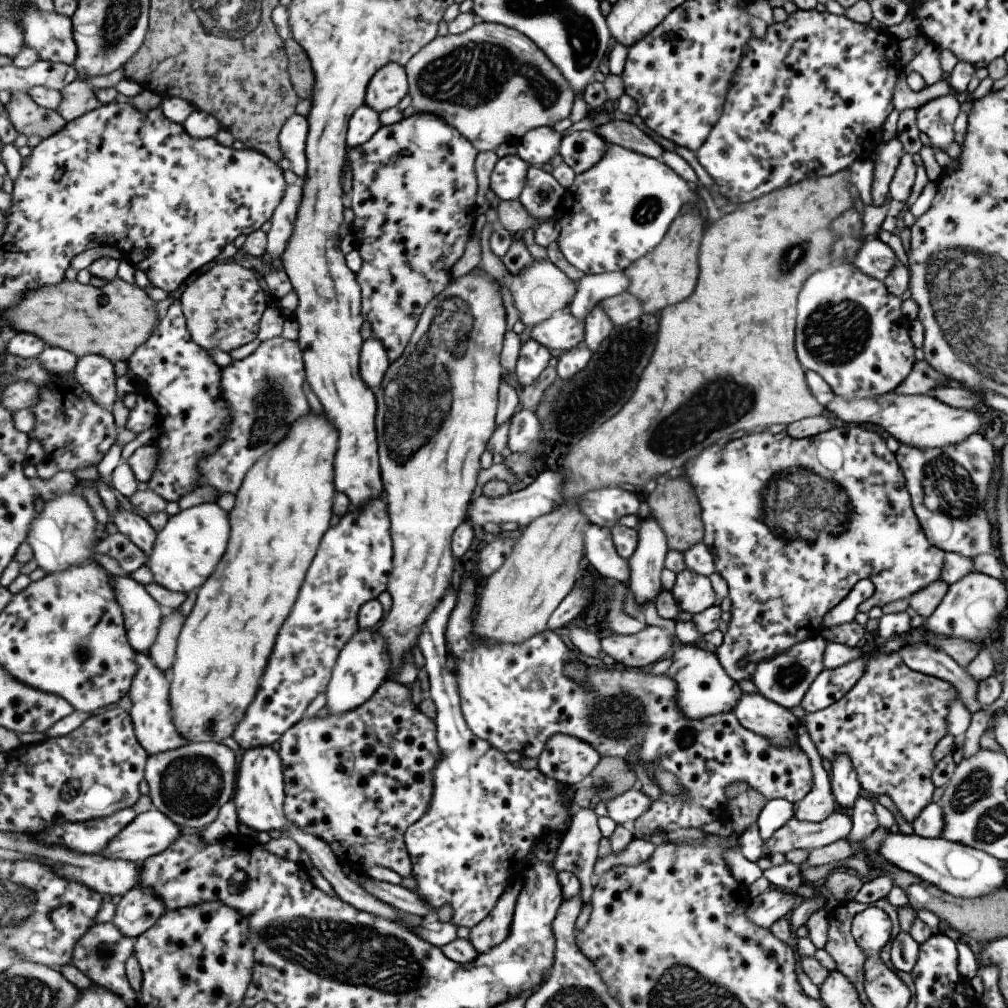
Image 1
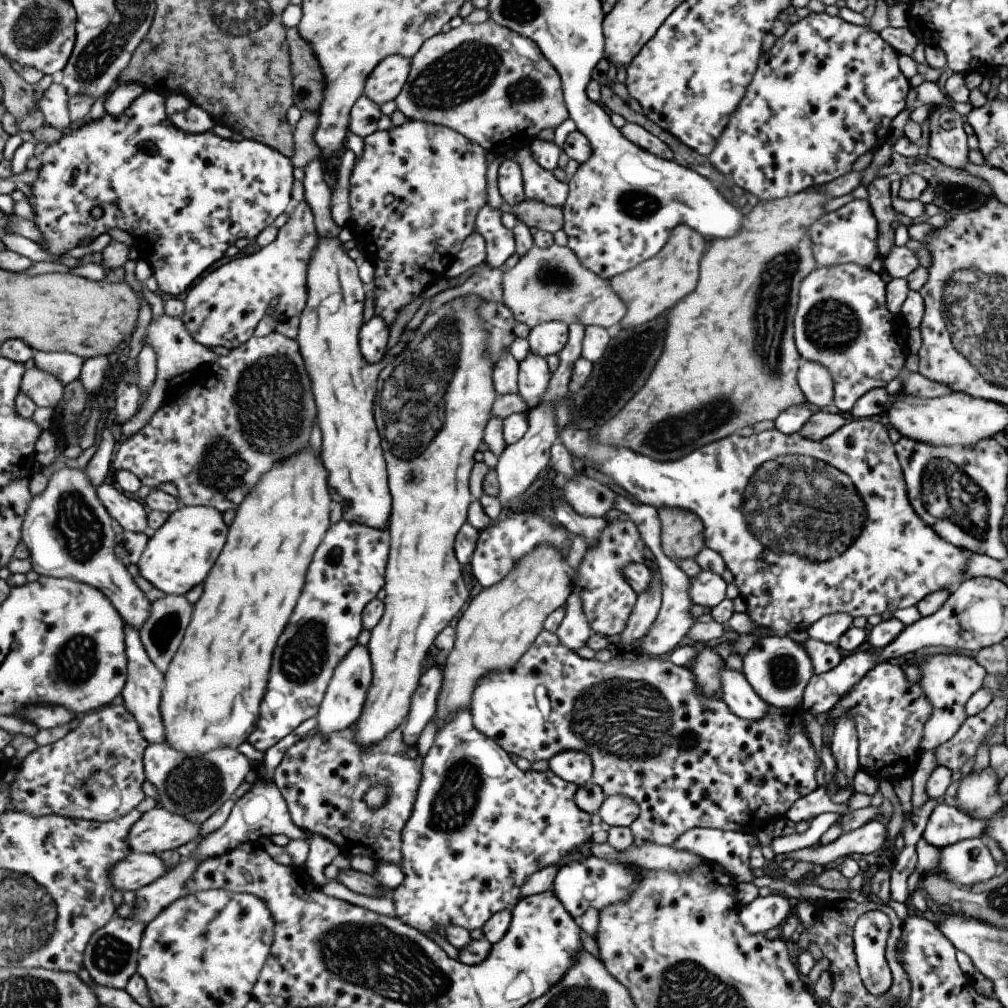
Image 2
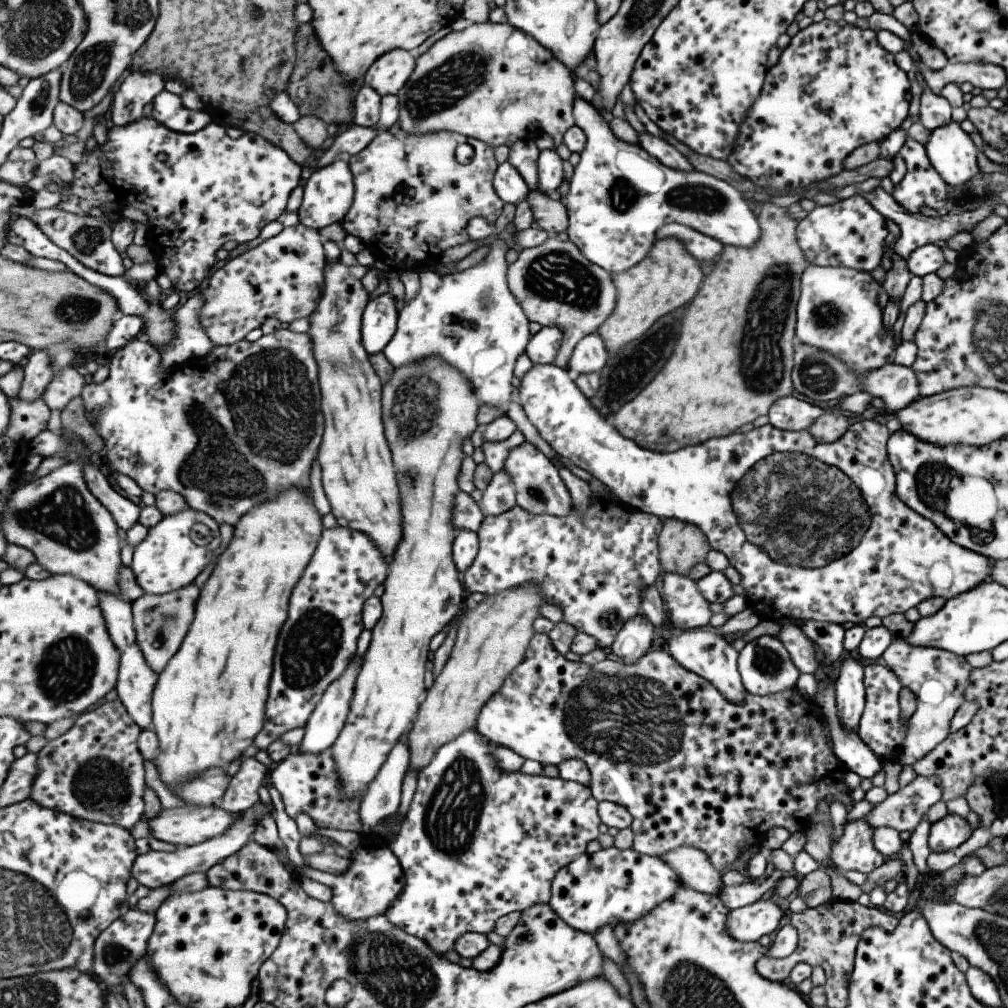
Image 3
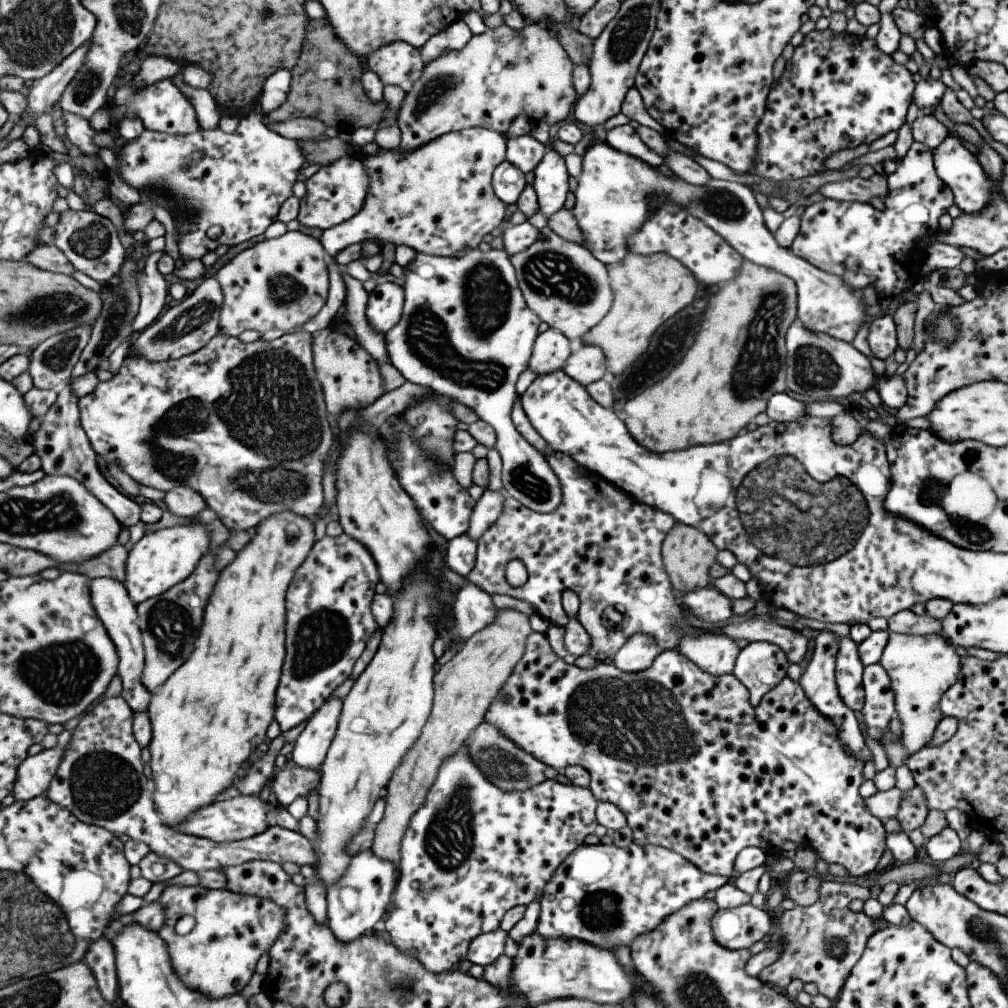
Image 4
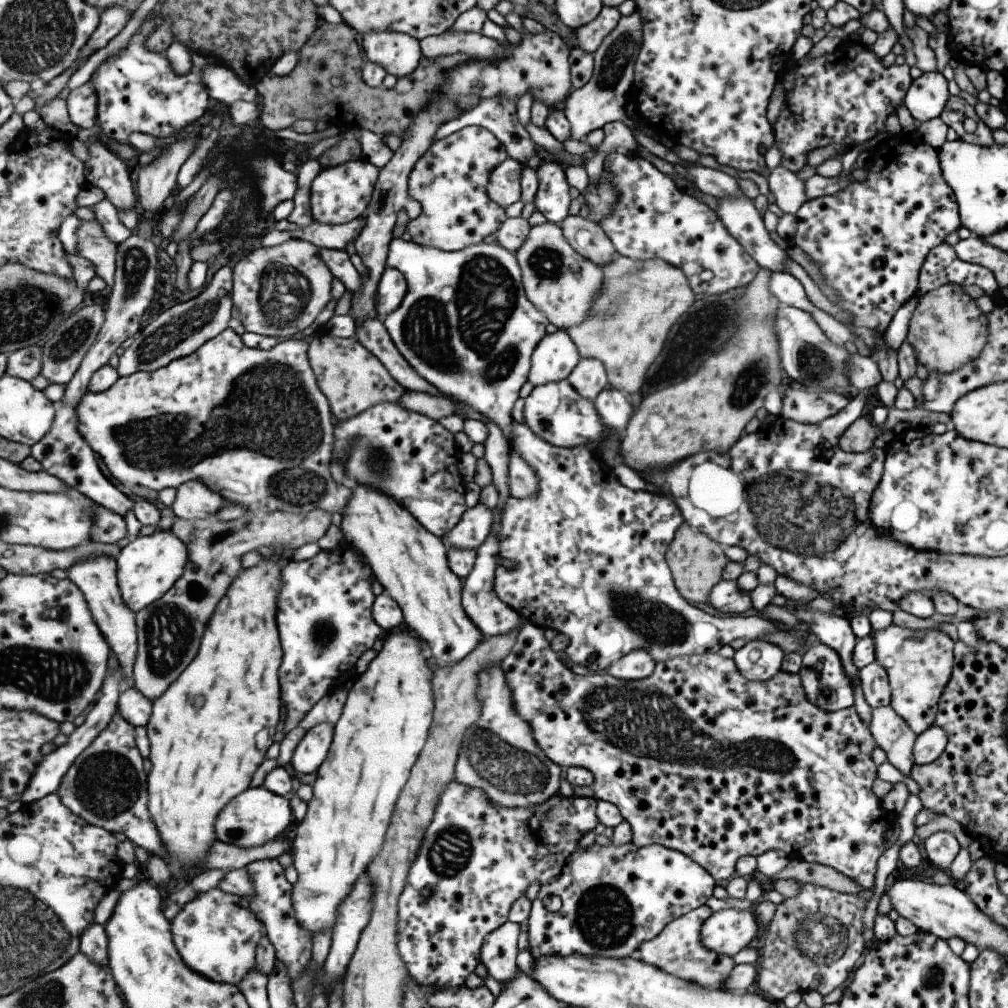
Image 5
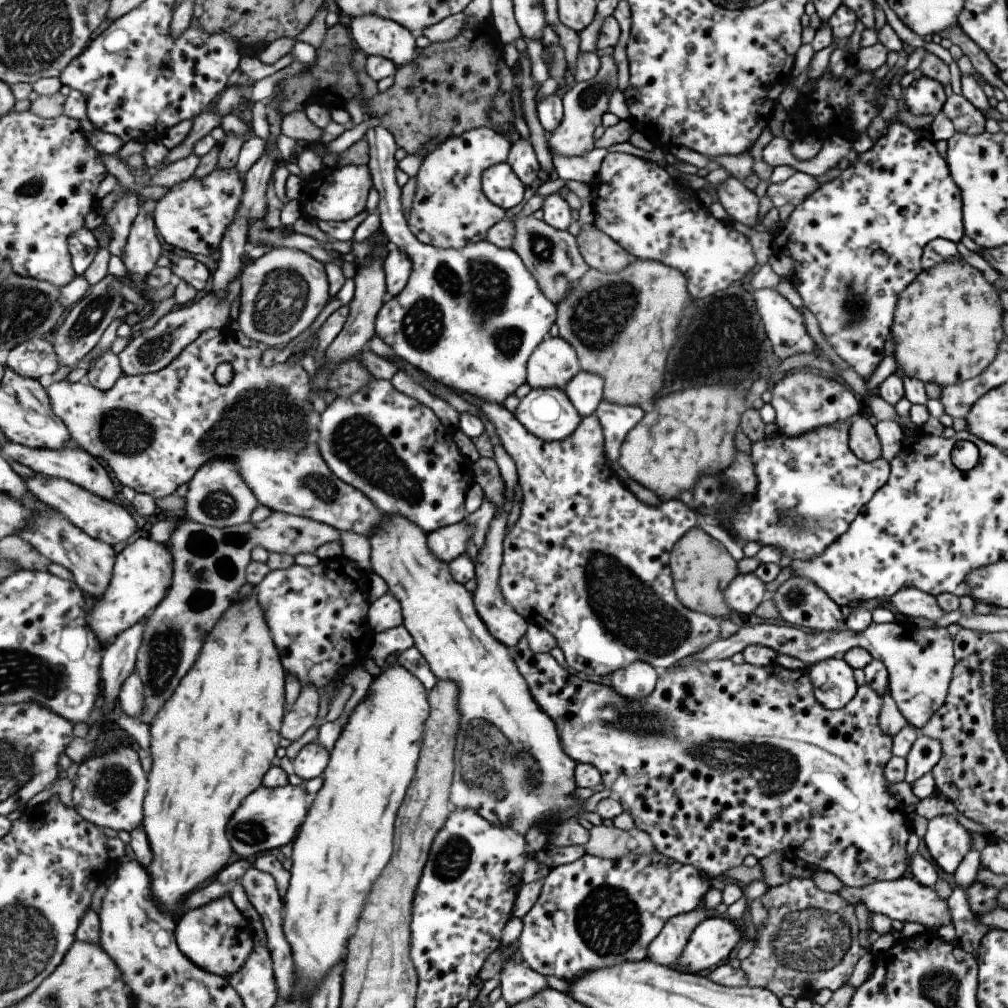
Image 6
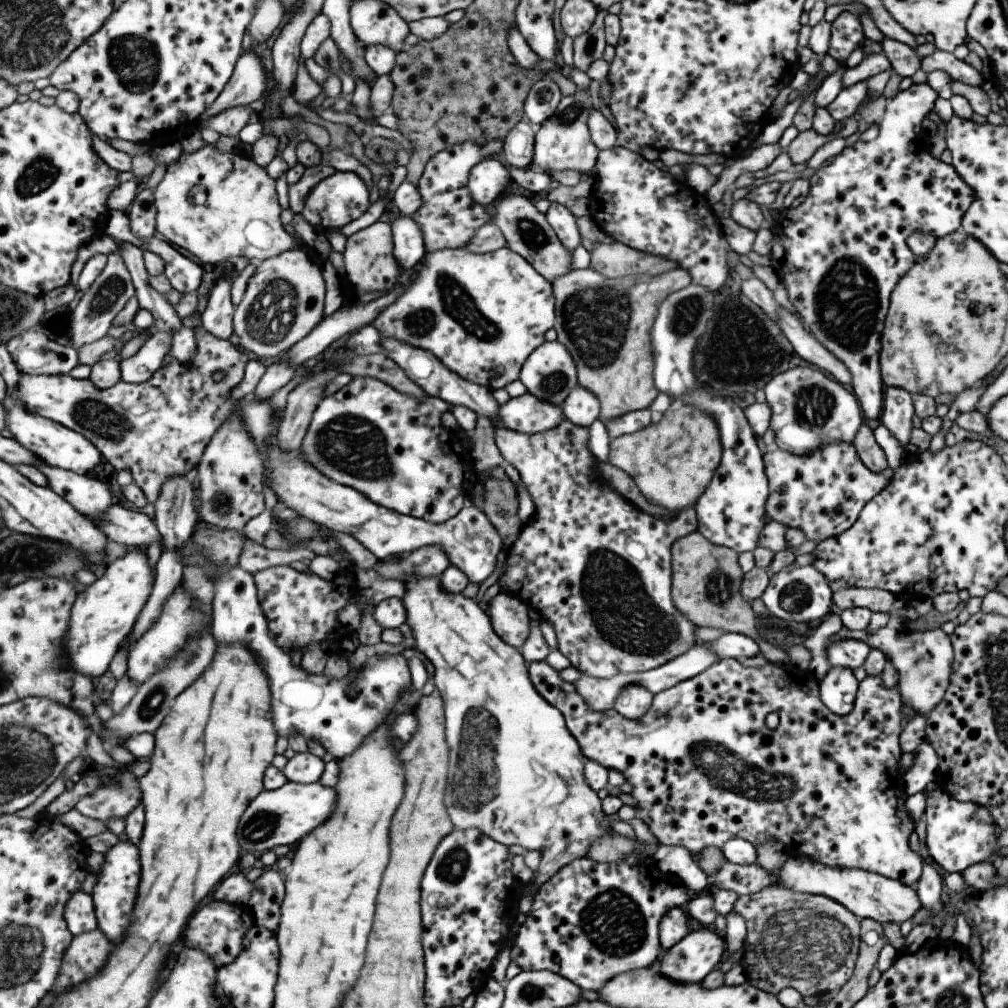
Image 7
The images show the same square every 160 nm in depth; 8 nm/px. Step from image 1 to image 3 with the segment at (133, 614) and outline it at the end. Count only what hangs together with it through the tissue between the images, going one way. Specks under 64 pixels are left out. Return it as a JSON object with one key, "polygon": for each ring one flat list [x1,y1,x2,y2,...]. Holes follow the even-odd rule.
{"polygon":[[68,462,51,474,17,489,7,502,1,522,7,542,31,550,37,563,51,575,71,574,89,582,98,592,122,596,119,578,122,578,121,548,124,542,119,538,120,527,106,504,88,487,81,462]]}

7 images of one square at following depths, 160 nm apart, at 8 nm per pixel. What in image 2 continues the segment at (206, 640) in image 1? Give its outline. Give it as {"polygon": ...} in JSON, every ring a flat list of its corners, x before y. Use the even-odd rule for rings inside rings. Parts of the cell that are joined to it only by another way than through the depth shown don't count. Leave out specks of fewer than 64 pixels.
{"polygon":[[313,448,303,450,299,458,274,466,271,474,258,482,255,494,239,505,227,540,227,550,219,556,215,570,205,582,203,598,194,604,195,614,186,630,183,646,179,647,173,664,166,672,163,689,162,715,166,726,167,744,178,751,204,756,221,747,236,749,247,742,256,729,263,699,270,682,273,652,289,624,297,600,305,586,305,576,313,554,322,544,331,522,329,472]]}

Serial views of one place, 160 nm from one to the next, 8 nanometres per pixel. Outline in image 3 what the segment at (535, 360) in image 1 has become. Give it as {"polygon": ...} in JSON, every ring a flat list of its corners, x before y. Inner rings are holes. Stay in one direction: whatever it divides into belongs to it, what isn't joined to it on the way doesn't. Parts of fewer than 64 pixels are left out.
{"polygon":[[537,364,522,378,522,384,517,391,517,399,523,406,527,417,537,428,540,436,557,452,563,459,574,463,576,466,593,474,623,503,629,503,636,510,653,514,656,518,665,521,667,519,678,519,680,522,687,522,701,528,701,532,709,540,710,547,721,552,728,561,729,567,733,567,741,577,741,588,745,590,745,597,748,602,753,599,767,606,778,620,803,624,809,620,827,622,842,625,851,622,853,625,864,625,870,617,882,619,891,614,903,614,919,602,929,598,938,597,945,601,981,586,983,582,989,581,991,574,991,562,993,559,966,550,947,539,929,520,922,518,919,514,910,510,905,504,895,498,895,474,887,460,886,443,889,439,889,432,884,424,875,420,861,420,851,424,841,435,841,438,831,443,818,442,806,429,788,432,778,430,765,424,760,428,753,428,747,434,729,434,725,438,715,438,711,442,703,442,699,446,687,446,683,450,674,452,659,453,639,446,633,440,627,439,625,435,614,426,611,419,601,414,591,400,579,388,575,382,575,375,568,369,557,366,557,364]]}

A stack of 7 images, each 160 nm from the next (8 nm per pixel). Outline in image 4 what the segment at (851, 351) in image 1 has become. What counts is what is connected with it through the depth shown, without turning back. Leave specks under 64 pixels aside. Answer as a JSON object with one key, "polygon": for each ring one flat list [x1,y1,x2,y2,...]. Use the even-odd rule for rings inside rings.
{"polygon":[[598,137,589,147,587,154,583,157,583,168,578,176,578,183,574,196,576,201,572,213,578,220,584,236,584,245,607,266,618,265,630,253,630,240,635,233,638,233,652,215,652,210,657,209,662,201,668,199,697,217,708,227,713,229,735,252,738,252,743,259,754,262,759,266,776,270,791,278,796,284,796,320,808,331,823,333,835,340,840,340,851,344,851,340,859,326,864,320,863,302,861,301,862,291,850,289,843,279,834,274,822,271,813,266,810,262,796,257,775,242,774,236,767,230,761,217,761,209,753,199,753,193,746,185,738,182,714,179,709,177,703,184,691,185,680,178,671,178,663,175,653,168,647,161,631,156,626,152,621,152,613,146,609,146,606,141]]}

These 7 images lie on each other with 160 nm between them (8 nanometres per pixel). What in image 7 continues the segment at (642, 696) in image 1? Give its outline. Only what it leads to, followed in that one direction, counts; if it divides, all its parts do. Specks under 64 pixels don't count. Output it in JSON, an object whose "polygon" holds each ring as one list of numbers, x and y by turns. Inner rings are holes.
{"polygon":[[721,659,711,664,700,674,684,682,663,690,652,696,651,709,639,720,629,720,619,714,616,709,607,710,605,714,593,712,585,698,579,694,575,683,565,682,561,674,549,666,547,662,531,662,531,681,538,688,539,694,550,704,557,706,566,716,567,727,577,738,586,759,599,762,607,769,619,770,632,786,632,796,635,798,636,818,641,819,657,839,658,845,681,846,691,852,691,858,699,862,702,851,706,847,719,848,729,838,740,838,749,842,753,847,769,838,776,839,786,846,791,853,806,857,812,862,819,862,823,866,837,866,838,868,855,868,869,873,879,874,885,878,899,881,903,886,914,888,923,870,923,861,919,854,911,852,908,846,909,835,914,832,914,822,909,818,904,803,907,798,904,792,904,774,897,769,900,758,898,737,901,731,901,703,897,686,886,688,881,682,881,676,865,676,858,682,858,688,853,708,847,716,835,716,819,701,818,681,807,670,799,674,785,672,784,665,767,662,759,668,743,668,737,659],[776,712,779,724,773,730,765,728,765,716]]}

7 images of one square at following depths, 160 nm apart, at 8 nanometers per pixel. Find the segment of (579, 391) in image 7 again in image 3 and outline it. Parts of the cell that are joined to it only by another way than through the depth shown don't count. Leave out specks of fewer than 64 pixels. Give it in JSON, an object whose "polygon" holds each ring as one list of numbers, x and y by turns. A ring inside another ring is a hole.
{"polygon":[[599,332,589,334,575,348,568,370,572,375,600,373,610,360,605,340]]}

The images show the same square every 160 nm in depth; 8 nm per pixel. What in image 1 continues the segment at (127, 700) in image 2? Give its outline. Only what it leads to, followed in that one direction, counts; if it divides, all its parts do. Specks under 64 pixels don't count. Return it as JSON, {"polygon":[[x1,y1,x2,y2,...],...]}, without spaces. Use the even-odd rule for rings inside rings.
{"polygon":[[138,653,139,670,135,675,129,698,132,701,130,710,134,719,135,732,139,742,150,755,158,755,181,748,188,740,179,732,174,721,172,704,170,701,170,681,155,663,149,654]]}

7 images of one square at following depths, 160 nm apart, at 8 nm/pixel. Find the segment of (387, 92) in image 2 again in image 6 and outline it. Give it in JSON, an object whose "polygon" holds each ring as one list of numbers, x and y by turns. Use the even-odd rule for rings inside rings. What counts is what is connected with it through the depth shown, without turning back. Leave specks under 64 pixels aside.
{"polygon":[[363,14,351,18,349,27,355,45,367,56,389,58,397,67,415,61,417,35,394,19,379,14]]}

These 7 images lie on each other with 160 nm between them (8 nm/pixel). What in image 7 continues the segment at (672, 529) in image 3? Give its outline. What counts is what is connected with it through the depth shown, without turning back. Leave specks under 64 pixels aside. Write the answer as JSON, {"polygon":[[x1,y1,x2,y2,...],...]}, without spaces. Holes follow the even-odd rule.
{"polygon":[[691,532,679,538,670,550,673,581,670,596,674,608,695,627,722,630,724,633,741,634,756,638,755,621,750,604,739,593,742,577,737,564,738,554,725,546,707,542,699,532]]}

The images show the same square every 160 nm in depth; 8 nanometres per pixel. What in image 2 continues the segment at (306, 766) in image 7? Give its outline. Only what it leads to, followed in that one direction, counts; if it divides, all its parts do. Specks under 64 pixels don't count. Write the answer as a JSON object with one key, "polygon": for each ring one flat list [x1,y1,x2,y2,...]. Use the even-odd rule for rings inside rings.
{"polygon":[[357,645,351,649,335,669,326,696,323,699,317,716,317,726,321,734,328,735,335,731,355,725,360,719,368,697,369,689,374,681,374,668,368,645]]}

